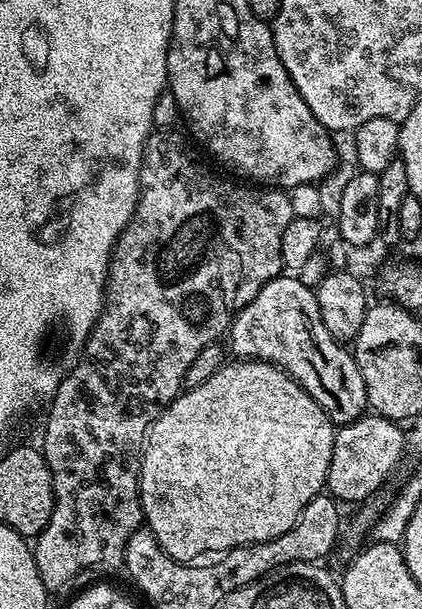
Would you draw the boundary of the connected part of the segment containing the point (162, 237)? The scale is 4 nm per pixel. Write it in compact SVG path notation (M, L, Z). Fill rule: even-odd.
M155 130L146 139L140 166L138 205L135 206L134 216L120 234L117 244L114 245L114 253L110 256L110 274L106 277L106 302L102 306L102 313L98 315L98 321L94 323L94 328L81 349L82 361L71 372L67 371L63 375L57 392L48 404L50 417L46 420L46 437L43 438L42 444L40 443L40 451L45 456L46 465L52 474L54 509L48 526L32 544L36 570L40 574L40 582L44 582L47 593L66 592L70 584L76 583L77 580L86 580L89 576L102 576L105 572L114 572L125 565L128 538L132 538L134 531L144 524L142 495L138 493L138 476L142 472L142 449L146 442L146 433L149 432L154 419L177 398L179 392L183 391L182 379L188 366L192 366L192 358L196 358L198 353L196 344L190 341L190 320L182 313L189 306L190 299L195 296L196 299L203 300L211 322L226 326L244 305L252 302L256 294L260 294L260 290L269 280L275 280L283 271L280 238L284 238L288 222L296 215L294 204L281 188L242 184L221 180L204 161L198 160L193 146L178 133L178 130Z

